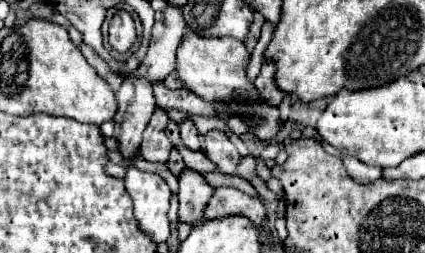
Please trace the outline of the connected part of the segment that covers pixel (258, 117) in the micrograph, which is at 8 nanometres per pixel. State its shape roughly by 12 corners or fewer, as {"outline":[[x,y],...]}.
{"outline":[[188,32],[176,72],[206,102],[234,110],[258,140],[284,128],[254,98],[250,52],[238,40]]}

